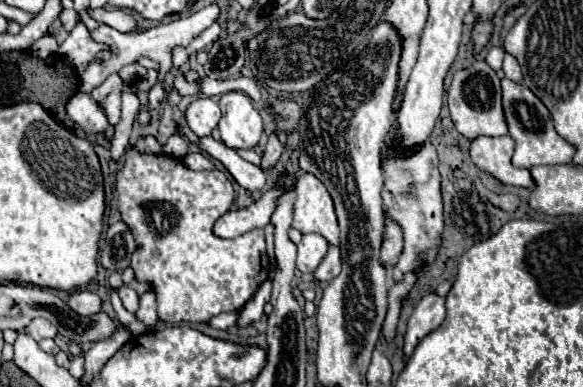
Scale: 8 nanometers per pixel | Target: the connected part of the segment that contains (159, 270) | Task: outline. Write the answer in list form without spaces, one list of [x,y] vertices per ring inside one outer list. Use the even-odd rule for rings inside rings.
[[[129,148],[125,154],[123,168],[115,172],[115,190],[117,190],[117,208],[121,212],[121,220],[131,228],[131,234],[135,236],[135,244],[137,244],[135,258],[139,260],[131,260],[135,280],[151,284],[157,296],[159,318],[163,322],[207,324],[213,316],[221,312],[233,312],[243,308],[243,304],[255,294],[257,286],[267,280],[269,260],[265,252],[263,230],[245,232],[235,240],[217,238],[213,232],[215,218],[229,212],[235,196],[231,182],[219,170],[193,172],[175,156],[141,154],[137,148]]]

